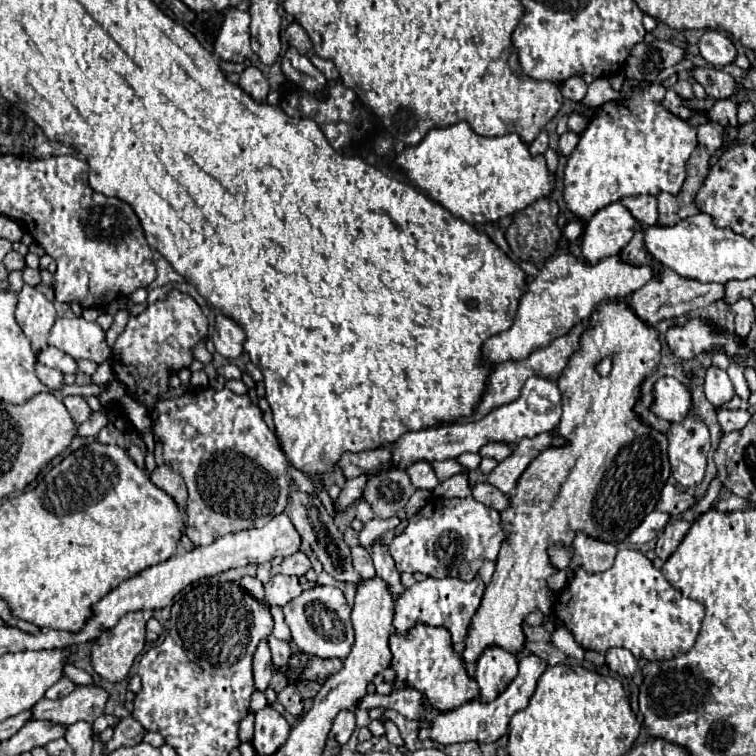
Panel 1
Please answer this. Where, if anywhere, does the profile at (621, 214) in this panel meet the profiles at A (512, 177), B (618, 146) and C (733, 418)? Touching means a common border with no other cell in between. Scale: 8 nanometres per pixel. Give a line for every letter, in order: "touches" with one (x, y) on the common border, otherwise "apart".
A: apart
B: touches (601, 208)
C: apart

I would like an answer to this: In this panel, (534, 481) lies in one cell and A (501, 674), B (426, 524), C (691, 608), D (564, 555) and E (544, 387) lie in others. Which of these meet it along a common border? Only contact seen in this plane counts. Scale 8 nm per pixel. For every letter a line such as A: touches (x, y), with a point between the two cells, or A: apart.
A: touches (490, 647)
B: touches (507, 536)
C: touches (553, 603)
D: touches (549, 554)
E: touches (560, 402)

